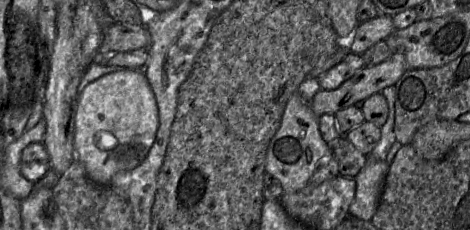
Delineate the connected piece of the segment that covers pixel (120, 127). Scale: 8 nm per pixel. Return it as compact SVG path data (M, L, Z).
M117 69L116 71L104 75L95 81L89 83L81 93L78 94L75 104L75 117L74 117L74 136L73 136L73 148L75 158L82 164L88 177L99 185L109 185L114 174L119 171L129 171L138 167L147 157L150 148L152 147L156 133L158 130L158 108L154 93L148 83L144 70L134 69Z

